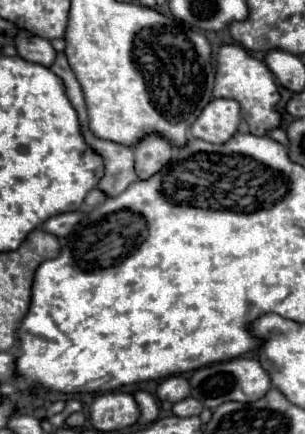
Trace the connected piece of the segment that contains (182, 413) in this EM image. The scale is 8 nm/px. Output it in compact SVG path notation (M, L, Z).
M187 397L187 399L177 401L177 403L173 405L173 413L175 413L177 417L193 417L193 415L199 415L201 411L203 411L203 409L199 409L197 399L193 399L193 397Z

